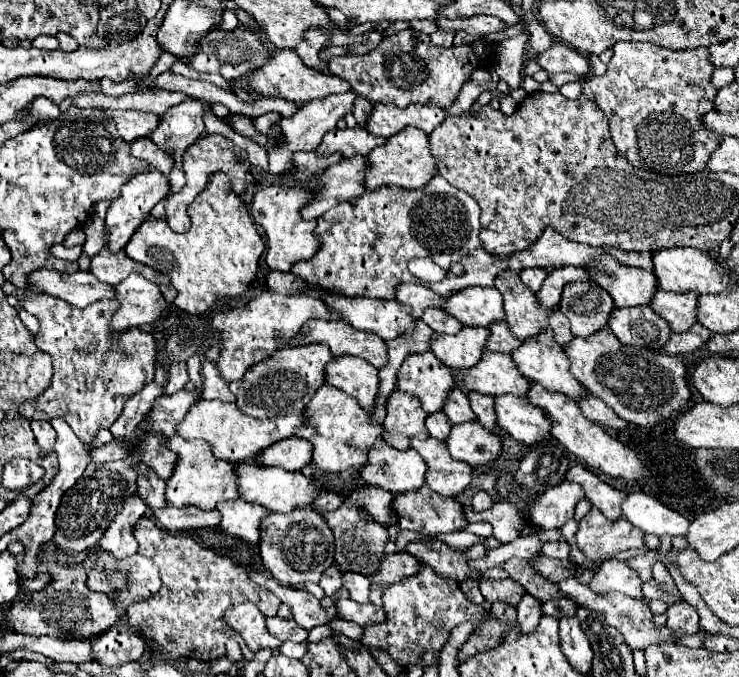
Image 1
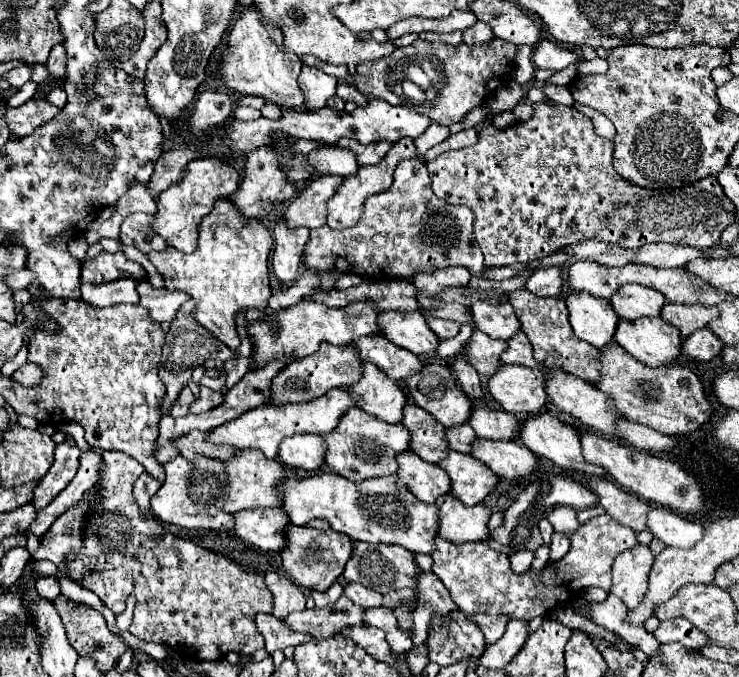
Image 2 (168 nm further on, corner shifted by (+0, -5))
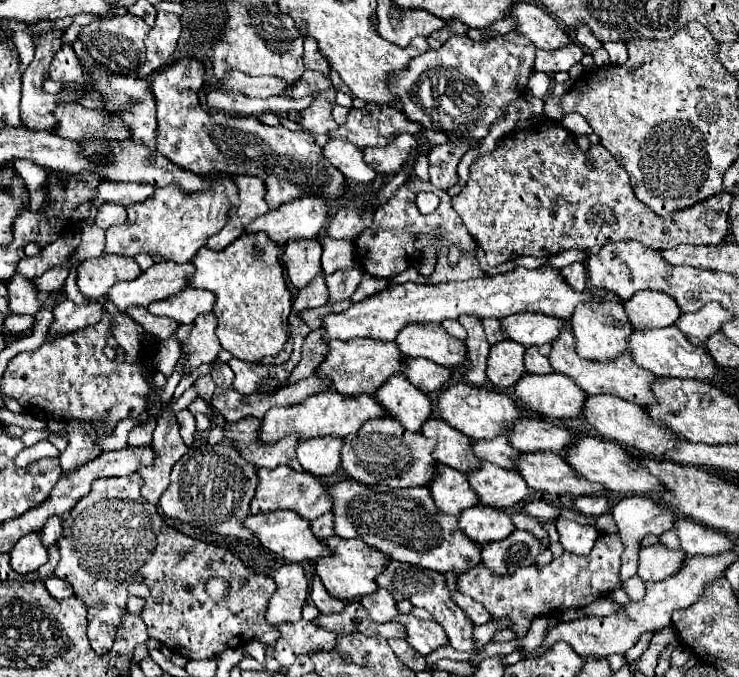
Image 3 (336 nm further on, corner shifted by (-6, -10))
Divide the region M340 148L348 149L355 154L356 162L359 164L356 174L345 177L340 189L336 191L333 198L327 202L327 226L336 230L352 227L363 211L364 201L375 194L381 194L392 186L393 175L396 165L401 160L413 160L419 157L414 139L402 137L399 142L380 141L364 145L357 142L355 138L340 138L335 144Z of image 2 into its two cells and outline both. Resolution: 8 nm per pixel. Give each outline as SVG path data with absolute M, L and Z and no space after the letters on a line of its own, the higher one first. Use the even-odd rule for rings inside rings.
M342 137L339 143L335 145L352 151L359 166L366 166L378 164L388 154L388 151L391 150L393 143L380 141L364 145L357 142L355 138Z
M402 137L399 142L394 142L388 154L376 165L359 166L356 174L345 177L340 189L336 191L333 198L327 202L327 226L336 230L352 227L363 211L364 201L375 194L381 194L392 186L393 175L396 165L401 160L413 160L419 157L414 139Z

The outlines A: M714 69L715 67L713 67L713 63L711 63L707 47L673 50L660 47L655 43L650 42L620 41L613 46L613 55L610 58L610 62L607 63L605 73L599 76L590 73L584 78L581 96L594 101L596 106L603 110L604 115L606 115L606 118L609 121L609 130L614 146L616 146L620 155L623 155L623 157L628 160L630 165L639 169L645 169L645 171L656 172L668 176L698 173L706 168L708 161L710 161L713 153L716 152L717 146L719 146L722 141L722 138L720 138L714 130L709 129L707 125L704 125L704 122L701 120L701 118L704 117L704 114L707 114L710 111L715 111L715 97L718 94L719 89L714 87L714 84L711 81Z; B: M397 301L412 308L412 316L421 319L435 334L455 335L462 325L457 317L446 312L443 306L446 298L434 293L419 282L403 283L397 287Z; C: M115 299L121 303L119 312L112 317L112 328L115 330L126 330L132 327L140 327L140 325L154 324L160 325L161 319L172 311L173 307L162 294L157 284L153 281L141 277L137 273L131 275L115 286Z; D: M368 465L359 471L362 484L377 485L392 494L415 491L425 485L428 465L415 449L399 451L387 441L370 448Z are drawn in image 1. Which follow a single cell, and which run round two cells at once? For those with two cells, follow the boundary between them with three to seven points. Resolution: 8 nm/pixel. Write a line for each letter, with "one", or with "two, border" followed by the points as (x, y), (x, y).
A: one
B: two, border (442, 308), (426, 308), (421, 318)
C: one
D: one

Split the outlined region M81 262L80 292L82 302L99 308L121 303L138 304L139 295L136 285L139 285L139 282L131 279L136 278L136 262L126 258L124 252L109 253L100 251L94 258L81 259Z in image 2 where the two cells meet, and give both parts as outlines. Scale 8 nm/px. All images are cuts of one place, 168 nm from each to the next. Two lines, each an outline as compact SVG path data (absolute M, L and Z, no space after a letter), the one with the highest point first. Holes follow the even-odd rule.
M100 251L92 259L81 259L80 279L83 284L99 285L121 278L136 278L136 262L126 258L124 252Z
M121 278L99 285L81 283L81 299L89 306L99 308L121 303L138 304L139 295L136 285L139 285L139 282L131 278Z

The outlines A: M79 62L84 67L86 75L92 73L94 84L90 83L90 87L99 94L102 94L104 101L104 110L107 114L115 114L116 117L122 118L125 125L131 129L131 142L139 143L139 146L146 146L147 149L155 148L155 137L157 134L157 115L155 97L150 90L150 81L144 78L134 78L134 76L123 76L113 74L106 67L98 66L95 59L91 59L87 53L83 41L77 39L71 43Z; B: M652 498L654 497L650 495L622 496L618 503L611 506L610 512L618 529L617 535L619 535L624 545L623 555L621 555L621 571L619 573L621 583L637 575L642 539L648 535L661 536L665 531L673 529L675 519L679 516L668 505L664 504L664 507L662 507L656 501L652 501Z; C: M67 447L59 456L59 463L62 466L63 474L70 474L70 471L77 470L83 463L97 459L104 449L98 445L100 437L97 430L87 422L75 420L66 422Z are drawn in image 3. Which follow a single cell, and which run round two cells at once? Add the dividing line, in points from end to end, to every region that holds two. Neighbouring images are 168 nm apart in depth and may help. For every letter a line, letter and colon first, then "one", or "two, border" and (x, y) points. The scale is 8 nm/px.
A: one
B: one
C: one

